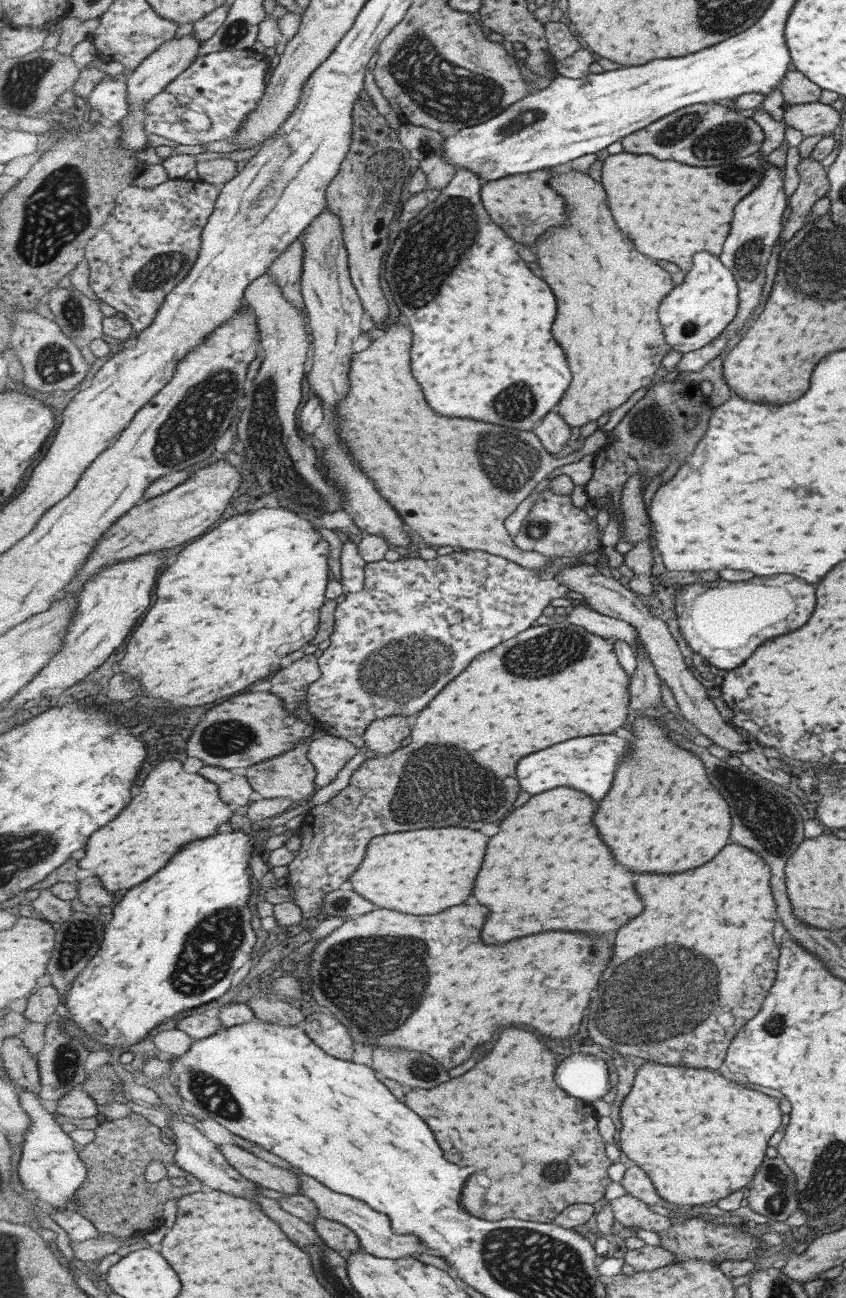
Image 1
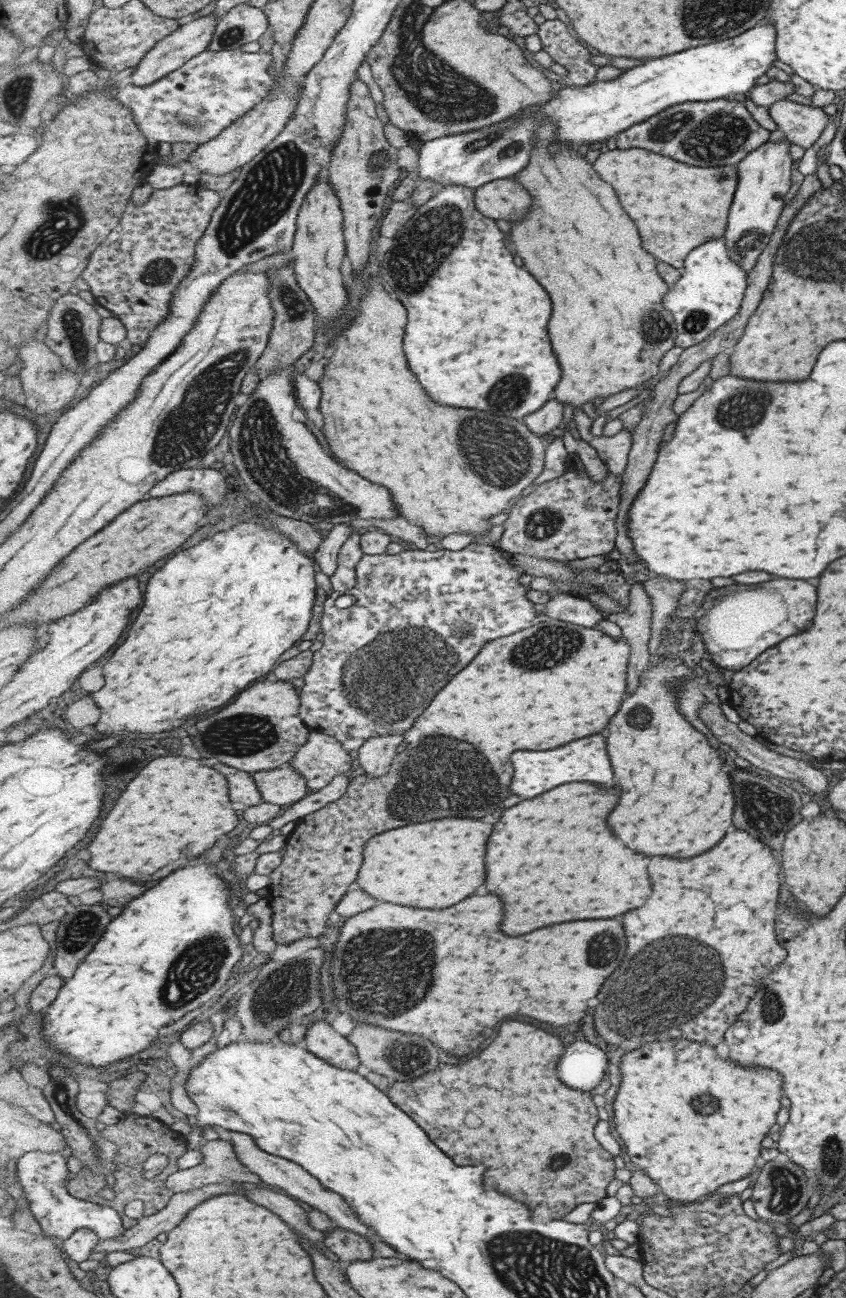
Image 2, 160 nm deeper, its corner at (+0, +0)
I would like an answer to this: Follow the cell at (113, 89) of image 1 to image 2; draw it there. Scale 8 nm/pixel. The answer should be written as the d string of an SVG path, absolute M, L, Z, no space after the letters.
M221 50L221 52L203 52L195 56L189 63L172 71L170 75L158 80L149 86L125 85L113 93L125 106L128 106L135 115L135 122L143 136L153 143L194 142L197 145L205 144L229 129L237 120L251 112L260 102L270 96L276 81L269 74L269 66L273 64L273 56L267 52L247 54L241 50Z

